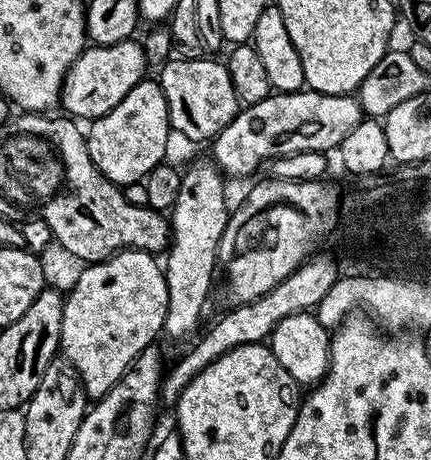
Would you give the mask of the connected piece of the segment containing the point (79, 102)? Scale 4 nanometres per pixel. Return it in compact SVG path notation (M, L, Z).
M137 40L121 41L115 45L91 44L82 50L66 72L60 98L61 108L66 108L65 112L74 119L108 115L108 111L112 111L112 107L116 107L116 103L120 103L120 99L132 91L132 87L139 85L147 73L145 51Z

